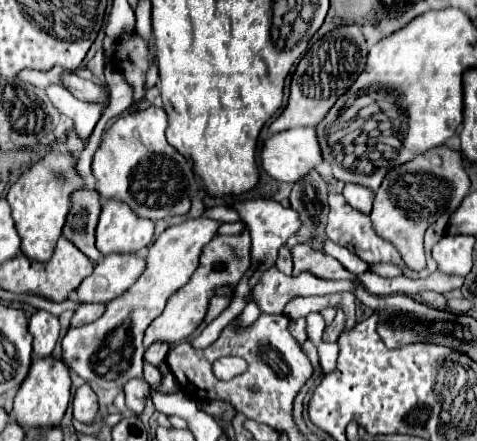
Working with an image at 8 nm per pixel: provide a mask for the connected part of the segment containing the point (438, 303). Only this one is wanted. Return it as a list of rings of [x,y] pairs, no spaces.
[[[426,291],[420,293],[420,296],[429,307],[443,310],[446,308],[447,299],[442,294]]]

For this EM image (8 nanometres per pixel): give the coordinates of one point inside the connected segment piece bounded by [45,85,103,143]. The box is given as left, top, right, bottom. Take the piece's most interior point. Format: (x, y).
(85, 115)

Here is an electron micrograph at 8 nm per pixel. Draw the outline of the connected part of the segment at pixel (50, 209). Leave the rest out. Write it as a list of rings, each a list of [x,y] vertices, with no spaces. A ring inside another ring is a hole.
[[[63,151],[47,153],[29,171],[21,173],[21,177],[11,185],[7,201],[13,213],[15,229],[21,237],[21,251],[25,257],[39,263],[51,259],[69,209],[69,195],[77,187],[83,187],[83,179],[75,171],[75,157]]]

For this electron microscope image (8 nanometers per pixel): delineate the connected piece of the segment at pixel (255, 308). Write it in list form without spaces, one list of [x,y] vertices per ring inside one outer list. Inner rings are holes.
[[[250,301],[247,303],[245,309],[243,309],[243,313],[241,313],[241,317],[239,317],[239,323],[241,323],[241,325],[251,325],[251,323],[259,317],[259,313],[261,313],[259,305],[257,305],[255,301]]]

